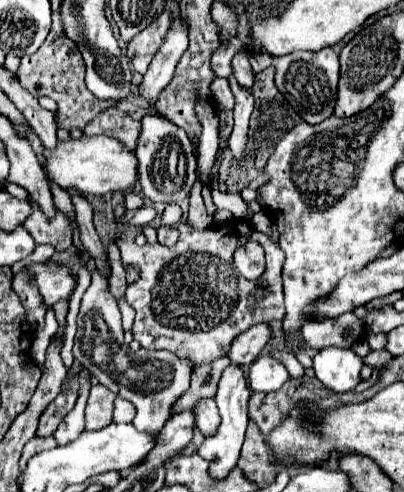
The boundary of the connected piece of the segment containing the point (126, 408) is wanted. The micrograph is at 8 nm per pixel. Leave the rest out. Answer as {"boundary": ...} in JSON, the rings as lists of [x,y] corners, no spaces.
{"boundary":[[[116,397],[112,421],[114,421],[114,423],[132,423],[132,417],[134,417],[134,415],[136,415],[136,409],[132,409],[132,403]]]}

